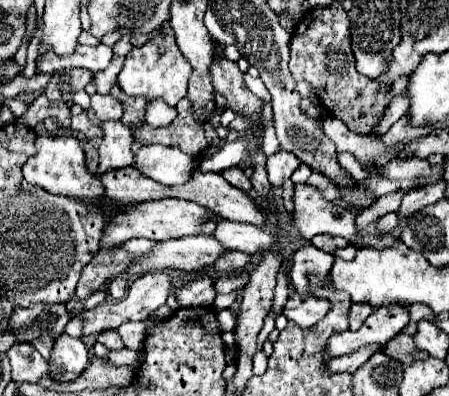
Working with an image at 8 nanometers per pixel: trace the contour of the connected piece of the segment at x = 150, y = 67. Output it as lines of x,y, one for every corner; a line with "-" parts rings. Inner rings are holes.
166,24
162,30
166,30
166,36
156,36
142,48
132,48
132,52
128,52
124,68
118,74
118,86
128,96
144,96
146,100
162,98
166,104
176,106
186,96
192,68
188,66
188,60
180,54
170,26
-
160,46
164,48
164,54
158,54

